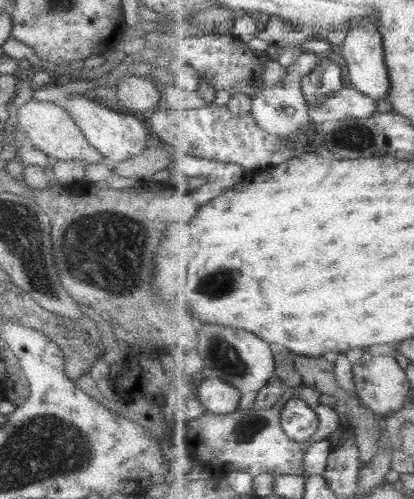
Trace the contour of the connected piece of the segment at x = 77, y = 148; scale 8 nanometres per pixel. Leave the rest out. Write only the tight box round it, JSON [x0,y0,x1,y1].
[17,99,104,164]

